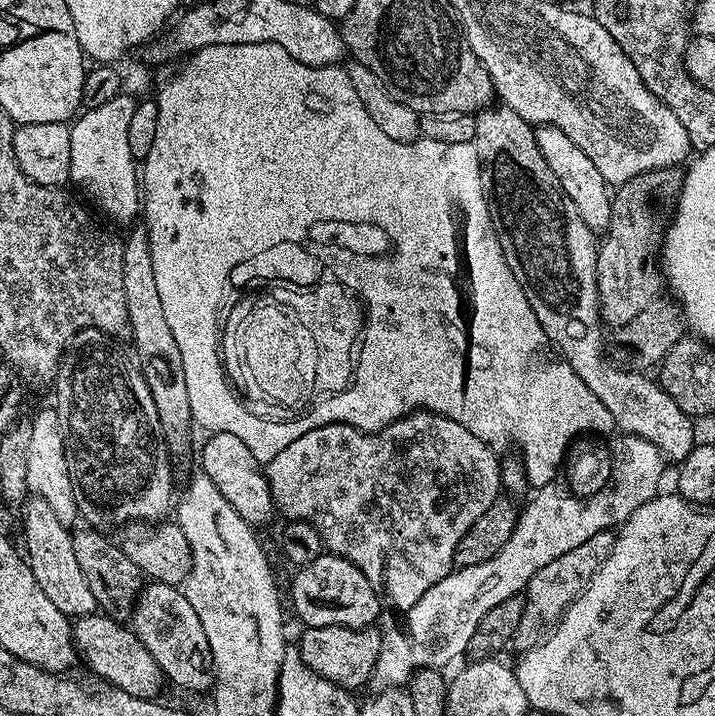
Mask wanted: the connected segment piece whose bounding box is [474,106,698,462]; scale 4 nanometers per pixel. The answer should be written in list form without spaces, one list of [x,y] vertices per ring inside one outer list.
[[[489,106],[483,112],[475,113],[475,118],[474,143],[480,159],[482,186],[492,225],[502,246],[506,266],[510,266],[510,274],[514,274],[518,286],[522,286],[522,294],[526,294],[526,302],[531,306],[534,318],[538,318],[547,343],[551,347],[553,344],[561,352],[559,355],[563,363],[570,365],[574,374],[578,374],[578,378],[582,378],[584,385],[591,390],[592,396],[598,398],[598,402],[602,402],[606,410],[610,410],[612,423],[621,433],[646,438],[646,442],[655,446],[665,461],[684,460],[686,454],[690,454],[690,450],[698,443],[696,428],[692,425],[695,424],[693,417],[682,411],[678,402],[674,402],[674,398],[670,398],[670,394],[666,394],[666,390],[653,377],[651,380],[651,375],[617,366],[600,357],[600,339],[603,336],[605,339],[606,332],[603,332],[605,329],[600,318],[596,285],[598,240],[592,229],[586,226],[586,222],[582,222],[582,214],[578,214],[574,202],[566,198],[550,166],[546,166],[546,158],[542,158],[542,150],[538,150],[533,125],[514,110],[503,106]]]

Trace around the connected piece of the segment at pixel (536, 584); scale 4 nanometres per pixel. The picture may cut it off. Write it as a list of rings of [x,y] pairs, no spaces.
[[[615,531],[594,534],[587,542],[582,542],[582,546],[562,554],[562,558],[554,558],[554,562],[542,566],[542,570],[538,570],[534,578],[530,578],[527,588],[522,593],[524,598],[522,622],[518,622],[516,637],[511,642],[513,649],[527,650],[533,648],[535,644],[544,643],[548,633],[559,624],[564,612],[582,594],[590,578],[602,566],[602,562],[610,558],[610,550],[614,550],[615,541]]]

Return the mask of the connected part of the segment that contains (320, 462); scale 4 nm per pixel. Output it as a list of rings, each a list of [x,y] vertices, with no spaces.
[[[417,410],[377,432],[360,432],[349,424],[327,424],[302,434],[302,438],[294,438],[294,442],[290,442],[290,446],[286,446],[286,450],[282,450],[282,454],[271,461],[272,502],[278,509],[279,515],[280,512],[284,515],[285,521],[305,520],[310,522],[310,526],[314,526],[314,530],[318,530],[325,549],[331,555],[346,558],[354,566],[358,566],[358,570],[362,570],[362,574],[366,574],[370,586],[387,607],[389,604],[390,607],[397,608],[400,614],[407,614],[418,602],[418,598],[422,598],[422,594],[426,594],[426,590],[430,590],[430,586],[442,582],[442,578],[446,578],[452,573],[454,550],[458,550],[458,542],[462,538],[462,534],[466,534],[466,530],[470,530],[470,526],[474,526],[474,522],[478,522],[478,518],[482,518],[482,514],[486,514],[486,510],[490,510],[496,497],[501,495],[501,461],[495,455],[497,456],[497,453],[492,445],[484,444],[478,438],[474,438],[474,434],[470,434],[470,430],[466,430],[466,426],[437,412]]]

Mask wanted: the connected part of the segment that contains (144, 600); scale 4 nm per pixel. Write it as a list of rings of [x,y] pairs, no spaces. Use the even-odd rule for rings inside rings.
[[[145,583],[130,613],[130,627],[136,637],[154,654],[154,662],[164,671],[169,685],[177,684],[188,692],[207,693],[214,684],[212,655],[208,649],[206,630],[194,614],[194,606],[184,597],[183,591],[174,584]],[[208,688],[208,689],[207,689]]]

